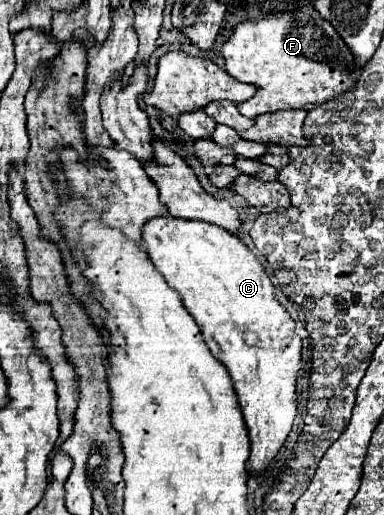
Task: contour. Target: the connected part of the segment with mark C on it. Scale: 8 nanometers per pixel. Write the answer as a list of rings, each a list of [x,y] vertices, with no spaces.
[[[171,215],[155,217],[155,221],[143,227],[143,247],[157,271],[165,277],[167,285],[181,295],[181,301],[199,325],[203,341],[209,347],[211,355],[225,365],[233,381],[251,439],[251,455],[247,461],[249,471],[253,475],[263,473],[277,451],[283,447],[293,427],[297,411],[295,379],[301,367],[301,339],[295,333],[295,321],[277,301],[277,287],[265,273],[263,265],[255,259],[255,255],[239,241],[239,237],[213,223],[179,221]]]

